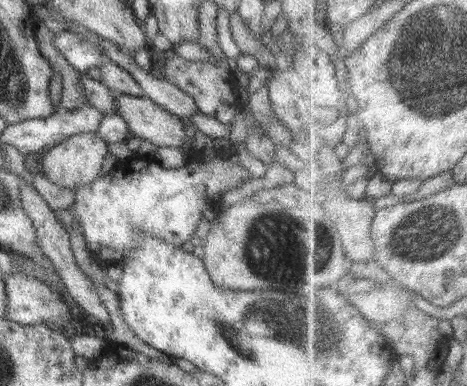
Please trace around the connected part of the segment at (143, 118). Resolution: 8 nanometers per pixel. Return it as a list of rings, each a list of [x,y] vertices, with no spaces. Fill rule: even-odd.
[[[115,93],[118,114],[127,122],[135,138],[143,138],[157,147],[182,148],[187,141],[185,123],[146,97]]]

